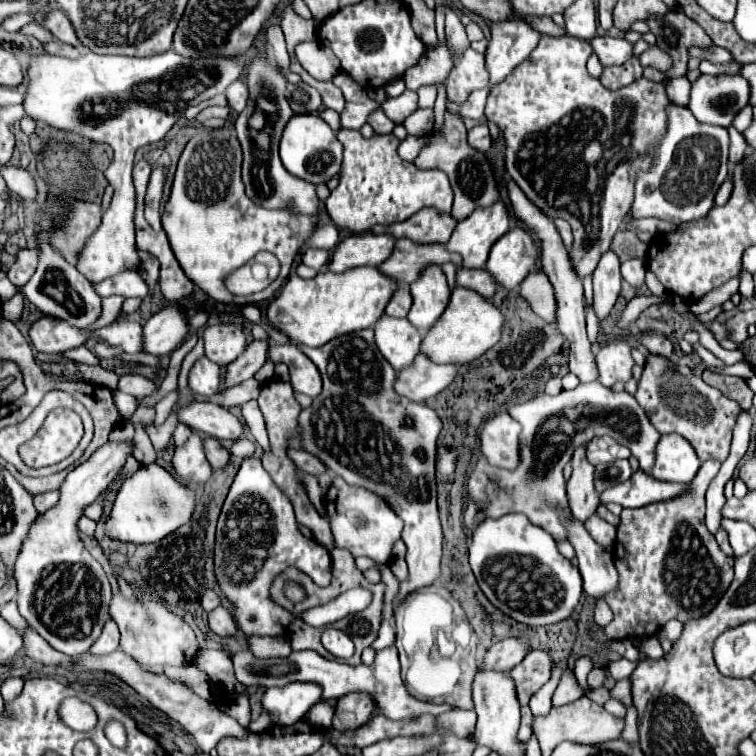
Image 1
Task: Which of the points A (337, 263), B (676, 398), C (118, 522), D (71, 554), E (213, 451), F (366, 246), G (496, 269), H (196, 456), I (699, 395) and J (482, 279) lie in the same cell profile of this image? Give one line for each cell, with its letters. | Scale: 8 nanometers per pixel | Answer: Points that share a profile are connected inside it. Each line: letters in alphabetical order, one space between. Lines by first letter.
A F
B I
C
D
E
G
H
J

